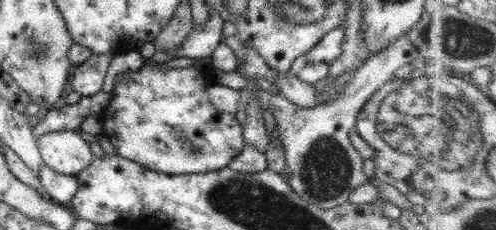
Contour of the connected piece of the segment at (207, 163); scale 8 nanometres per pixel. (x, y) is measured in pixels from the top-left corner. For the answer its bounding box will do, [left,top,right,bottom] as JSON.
[98,60,243,174]

